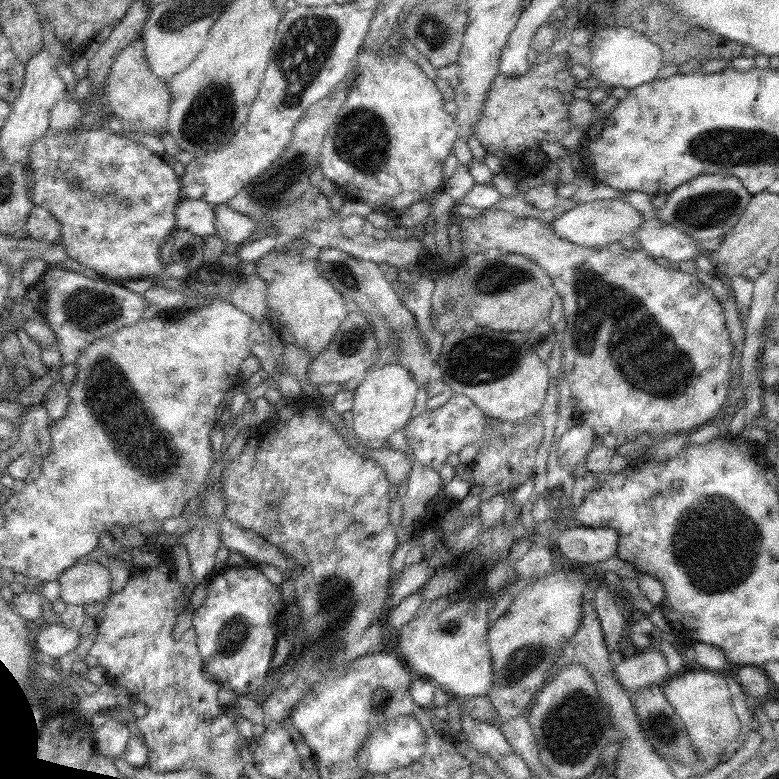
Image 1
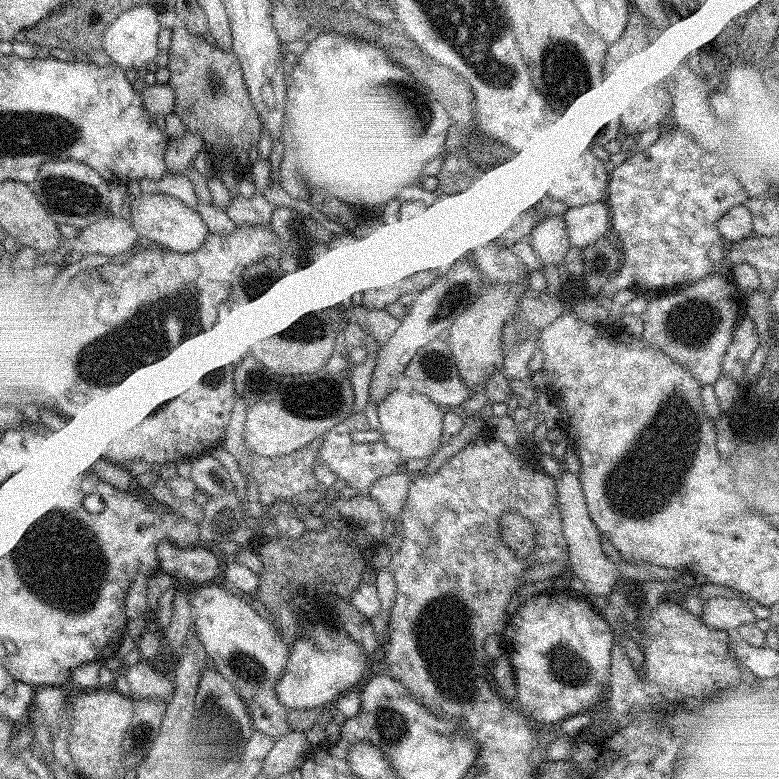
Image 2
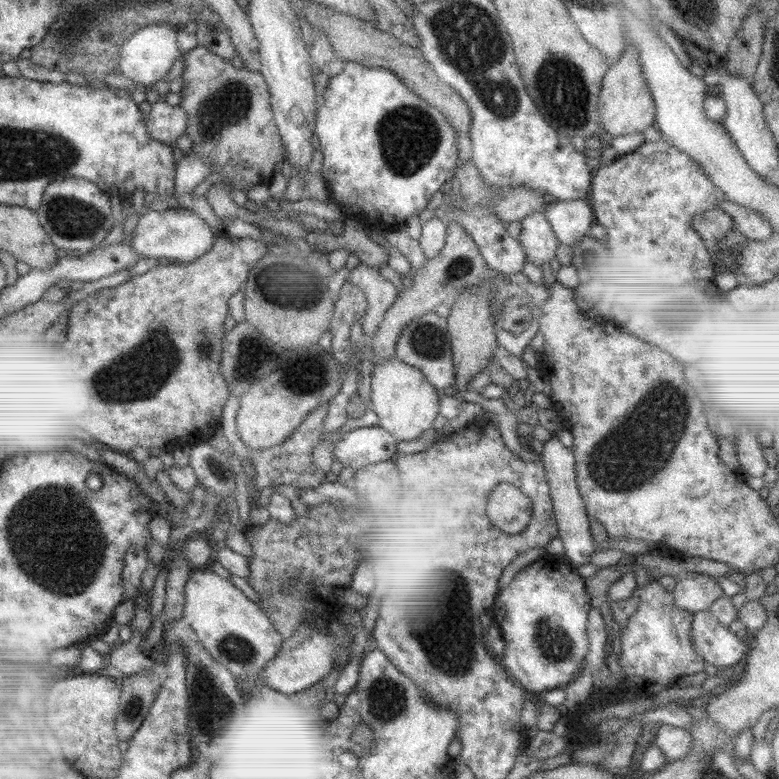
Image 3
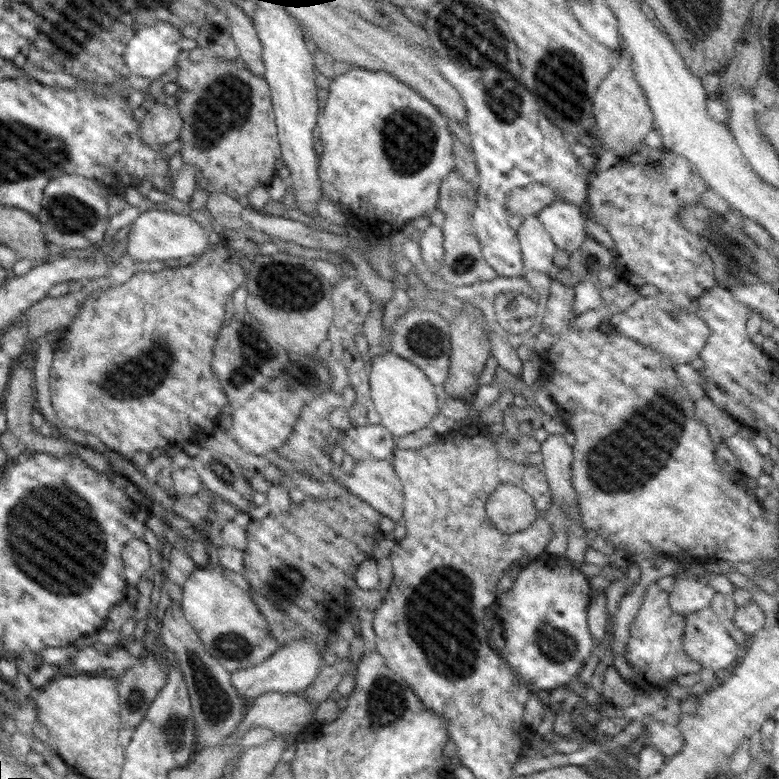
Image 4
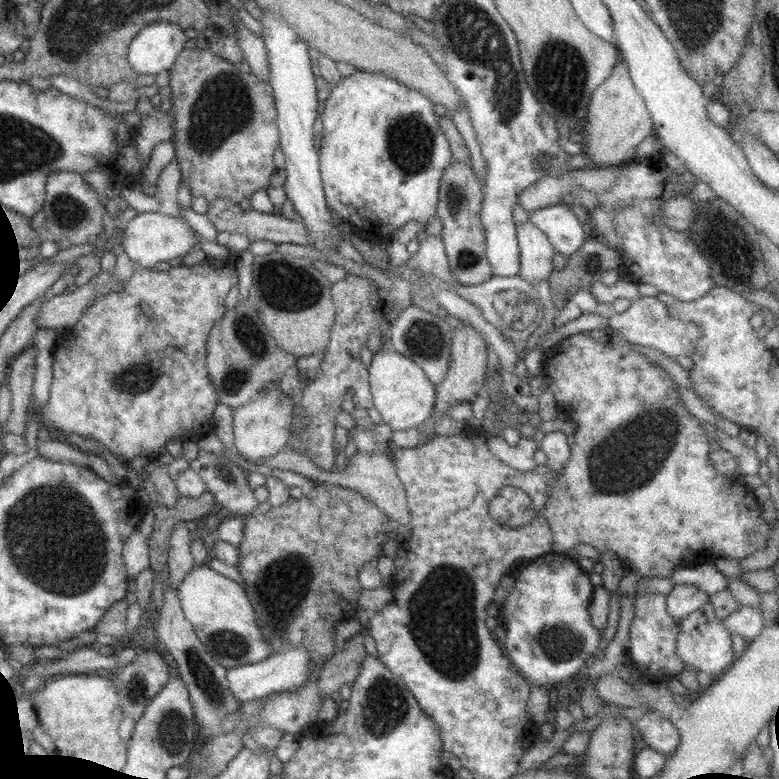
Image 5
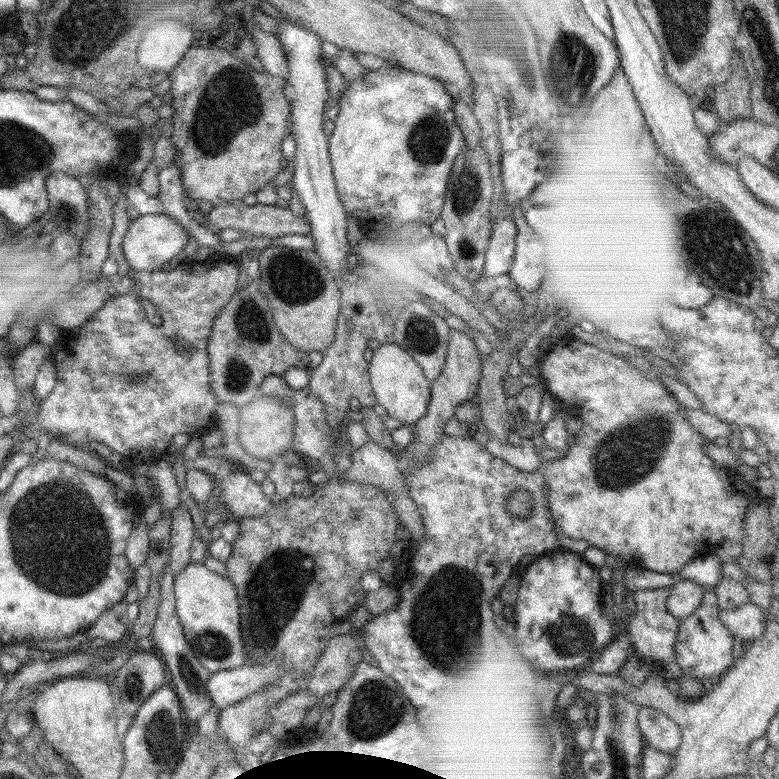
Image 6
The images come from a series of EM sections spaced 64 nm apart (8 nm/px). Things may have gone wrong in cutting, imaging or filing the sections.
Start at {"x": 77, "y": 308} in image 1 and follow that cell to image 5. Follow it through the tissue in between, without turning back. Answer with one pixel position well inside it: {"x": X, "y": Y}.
{"x": 647, "y": 323}

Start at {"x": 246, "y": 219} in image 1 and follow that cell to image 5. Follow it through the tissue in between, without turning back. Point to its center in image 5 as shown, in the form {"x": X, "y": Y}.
{"x": 535, "y": 252}

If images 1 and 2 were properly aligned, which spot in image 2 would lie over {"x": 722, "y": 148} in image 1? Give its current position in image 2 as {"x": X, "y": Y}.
{"x": 51, "y": 135}

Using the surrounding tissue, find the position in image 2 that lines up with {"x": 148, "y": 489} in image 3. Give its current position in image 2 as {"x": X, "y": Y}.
{"x": 150, "y": 506}

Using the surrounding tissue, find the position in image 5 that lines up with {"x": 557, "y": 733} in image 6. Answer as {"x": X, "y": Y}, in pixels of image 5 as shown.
{"x": 551, "y": 737}

